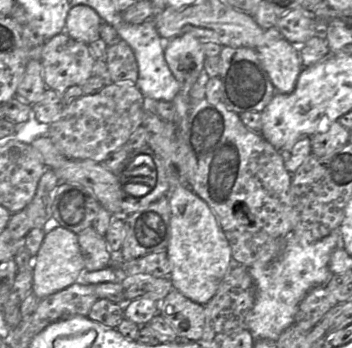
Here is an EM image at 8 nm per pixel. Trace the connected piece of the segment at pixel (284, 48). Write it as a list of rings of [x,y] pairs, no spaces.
[[[277,35],[255,49],[276,92],[291,93],[303,68],[298,47]]]

